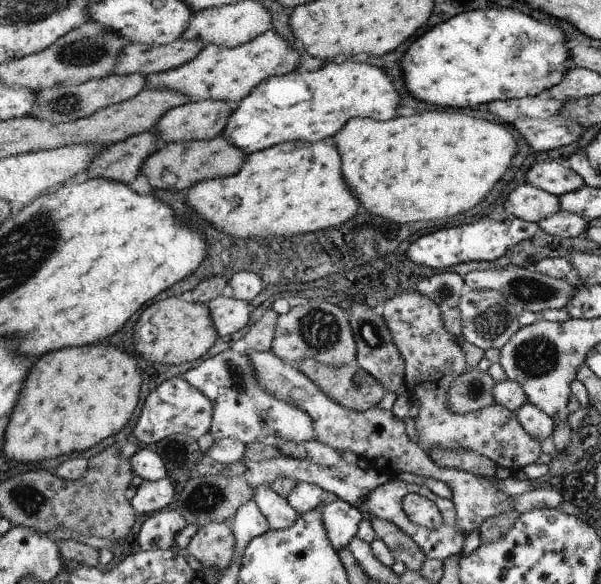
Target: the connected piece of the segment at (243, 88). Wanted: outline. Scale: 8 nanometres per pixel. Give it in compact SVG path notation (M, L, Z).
M271 29L236 48L207 44L200 49L199 54L182 66L146 76L144 88L161 90L166 87L169 91L188 97L189 102L215 100L235 105L268 77L293 72L300 60L300 54Z

